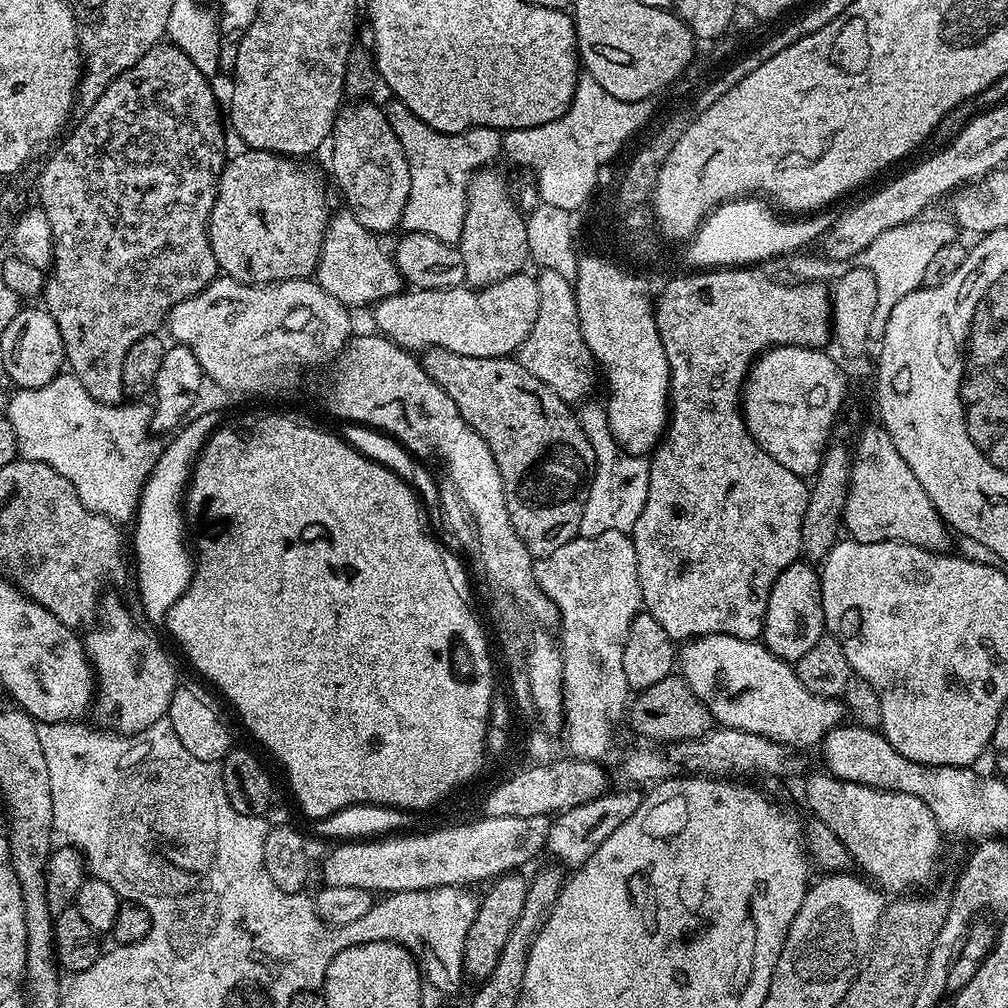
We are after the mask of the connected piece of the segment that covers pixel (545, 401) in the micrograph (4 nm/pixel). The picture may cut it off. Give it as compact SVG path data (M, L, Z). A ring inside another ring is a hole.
M424 348L419 362L426 370L428 377L434 382L438 382L438 386L442 386L442 390L446 390L446 394L450 394L450 398L454 398L454 406L458 406L458 414L462 414L462 418L466 418L468 425L490 446L490 450L494 454L494 462L498 464L498 474L502 474L502 486L506 494L506 510L510 514L510 522L514 526L518 538L522 538L524 545L532 551L533 557L539 558L554 554L554 550L558 550L558 546L566 546L566 542L575 540L580 535L582 510L586 506L586 498L592 485L592 473L596 471L596 459L594 458L594 450L588 444L586 434L580 425L580 417L574 411L573 405L558 398L554 389L546 386L546 382L534 378L534 374L530 374L530 370L526 370L516 358L506 356L470 358L466 354L454 354L445 348Z

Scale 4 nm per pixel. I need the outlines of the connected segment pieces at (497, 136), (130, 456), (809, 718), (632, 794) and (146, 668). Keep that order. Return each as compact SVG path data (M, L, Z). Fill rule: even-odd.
M392 102L392 105L387 105L386 108L388 114L388 121L390 122L390 126L394 130L394 134L398 138L398 142L402 142L402 150L406 154L406 162L410 166L410 194L408 195L408 201L404 206L404 216L400 219L400 228L403 229L404 232L417 232L418 234L430 234L434 238L438 238L442 242L446 242L447 244L455 245L459 238L459 235L462 234L462 224L463 218L466 214L467 210L467 189L468 182L476 172L480 169L483 169L485 166L491 165L491 160L501 155L502 152L502 136L497 129L494 128L471 128L470 130L466 130L465 132L439 132L438 130L434 130L430 126L426 126L426 122L422 122L417 118L417 116L409 110L404 104L399 102Z
M61 374L46 386L13 391L6 419L14 428L14 438L18 438L18 450L23 459L42 462L58 470L58 474L62 474L62 478L66 478L66 482L78 490L78 498L82 498L91 512L101 512L108 520L125 522L131 521L136 515L144 483L152 473L162 447L161 441L156 441L159 439L152 431L153 405L140 403L144 402L103 404L86 392L78 378L71 374Z
M710 634L709 636L698 636L694 640L689 640L679 649L678 652L678 672L683 676L684 681L690 686L690 690L694 690L694 694L698 694L698 698L708 707L713 721L717 725L725 728L733 728L734 730L746 730L750 734L762 734L766 738L770 738L779 744L786 744L793 750L801 750L800 748L812 748L823 741L824 736L830 730L838 727L846 716L846 709L839 699L830 696L819 696L813 692L808 692L806 686L802 686L802 682L798 678L795 667L787 660L780 660L774 655L769 648L766 647L759 639L743 640L742 638L734 638L726 634Z
M626 788L630 790L615 790L604 793L588 803L579 804L577 807L568 808L567 811L559 813L549 826L548 843L546 847L547 854L553 856L553 861L559 862L565 869L575 870L580 865L587 862L590 854L618 830L628 818L637 812L638 806L643 800L643 793L638 792L636 788Z
M118 600L115 604L108 603L105 610L103 607L99 623L91 629L93 632L89 636L83 637L83 642L94 673L94 712L97 712L96 720L100 723L97 725L121 736L135 736L137 732L146 730L148 724L165 715L170 706L174 679L172 680L172 660L168 657L167 650L156 644L154 637L148 636L147 627L139 628L132 621L131 614L124 612L123 606L123 602Z

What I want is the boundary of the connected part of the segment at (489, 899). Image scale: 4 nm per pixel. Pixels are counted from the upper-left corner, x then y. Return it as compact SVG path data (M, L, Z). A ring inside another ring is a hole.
M510 871L500 875L487 885L488 893L479 897L476 906L476 917L466 934L464 943L464 974L473 976L476 982L482 982L498 966L498 954L502 954L502 946L506 946L506 938L514 930L514 922L518 922L518 914L522 914L522 906L526 906L526 890L529 877L519 871Z

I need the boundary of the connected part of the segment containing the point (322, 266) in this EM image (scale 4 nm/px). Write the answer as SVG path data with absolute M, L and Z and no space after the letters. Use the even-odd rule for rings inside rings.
M341 210L331 213L314 279L322 286L322 290L326 290L326 294L338 298L338 302L342 302L349 310L367 309L375 306L379 300L397 296L402 291L402 277L396 269L395 259L389 249L387 252L376 240L379 239L368 232L352 212Z

